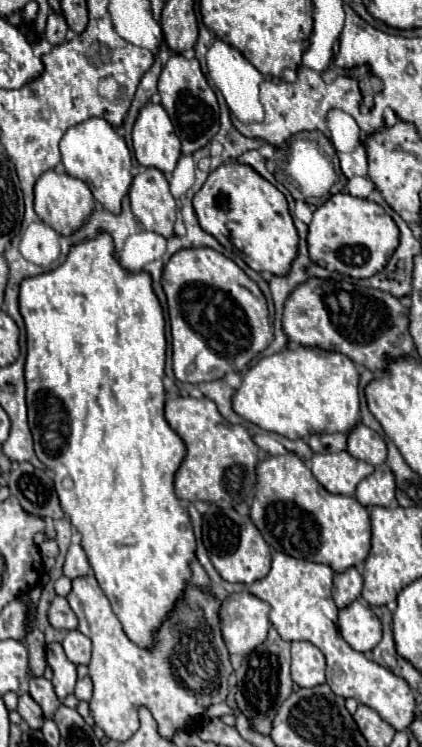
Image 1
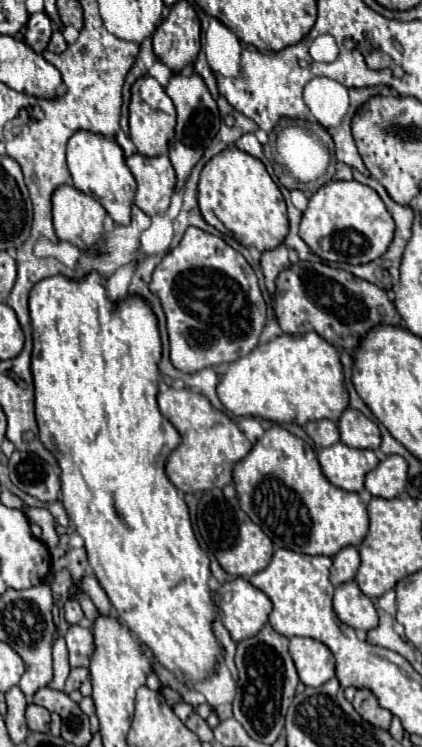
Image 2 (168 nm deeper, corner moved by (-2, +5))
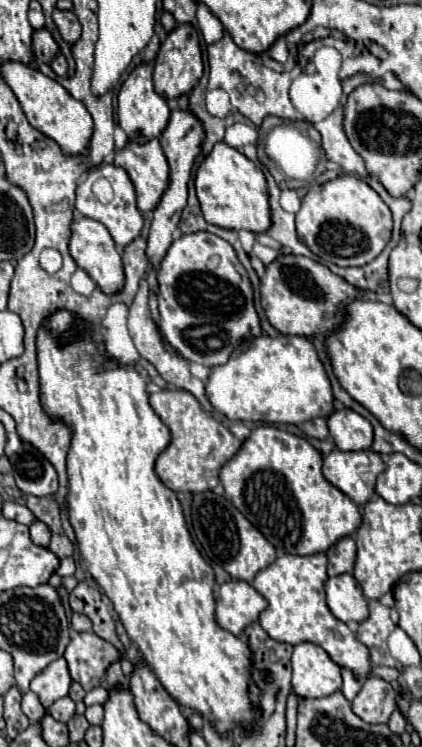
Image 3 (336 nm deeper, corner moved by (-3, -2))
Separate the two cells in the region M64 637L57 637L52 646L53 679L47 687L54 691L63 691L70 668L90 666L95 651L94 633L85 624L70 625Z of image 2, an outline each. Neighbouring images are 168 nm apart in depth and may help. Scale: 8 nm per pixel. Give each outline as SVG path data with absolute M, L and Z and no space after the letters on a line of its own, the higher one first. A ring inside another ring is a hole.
M85 624L70 625L64 636L68 651L70 668L85 668L90 666L95 651L94 633L92 628Z
M59 636L53 642L52 667L53 679L51 679L51 682L47 684L47 687L54 691L63 691L66 679L70 674L70 663L64 637Z

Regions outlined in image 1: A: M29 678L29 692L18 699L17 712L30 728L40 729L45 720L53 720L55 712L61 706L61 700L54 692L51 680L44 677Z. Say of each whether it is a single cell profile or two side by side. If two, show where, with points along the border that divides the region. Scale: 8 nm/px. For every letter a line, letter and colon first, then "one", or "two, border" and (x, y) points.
A: two, border (28, 692), (30, 697), (40, 707), (42, 716), (45, 719)

